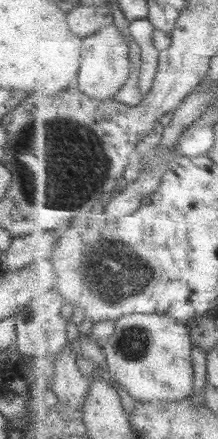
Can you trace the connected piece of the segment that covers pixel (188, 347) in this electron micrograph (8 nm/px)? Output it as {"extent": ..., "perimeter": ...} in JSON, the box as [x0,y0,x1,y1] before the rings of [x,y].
{"extent":[104,313,196,403],"perimeter":[[[131,313],[122,316],[116,322],[115,332],[105,340],[104,346],[112,378],[123,386],[137,403],[184,401],[194,395],[196,370],[192,353],[194,353],[195,341],[188,322],[160,313]]]}

